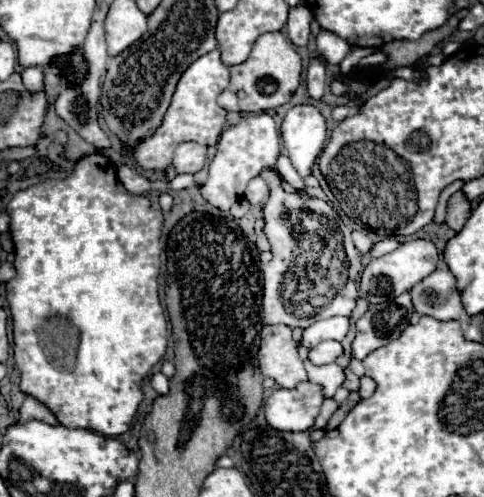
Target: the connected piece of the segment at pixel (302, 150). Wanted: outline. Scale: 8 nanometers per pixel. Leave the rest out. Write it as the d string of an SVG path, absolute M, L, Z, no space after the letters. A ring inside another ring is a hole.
M295 105L281 123L283 145L301 177L311 175L317 155L325 147L325 119L313 105Z

